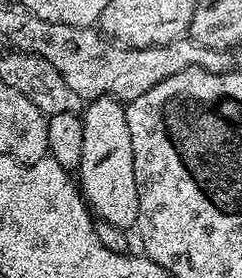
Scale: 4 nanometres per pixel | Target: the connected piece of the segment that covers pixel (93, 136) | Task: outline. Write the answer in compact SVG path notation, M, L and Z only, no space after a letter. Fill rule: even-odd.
M99 96L85 105L81 117L84 147L80 153L80 166L76 169L76 183L82 199L101 223L133 229L140 214L140 194L132 162L132 138L128 135L126 104L108 96Z

